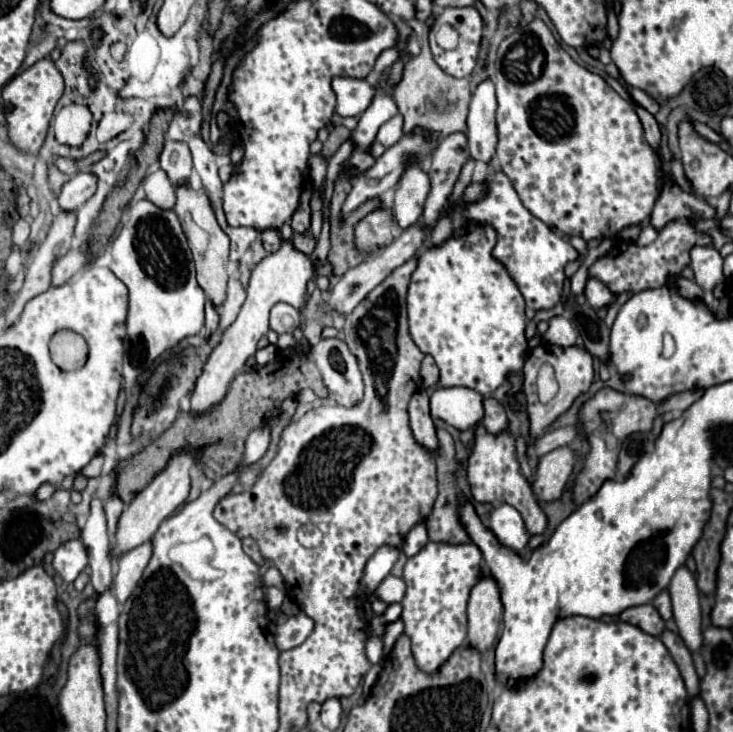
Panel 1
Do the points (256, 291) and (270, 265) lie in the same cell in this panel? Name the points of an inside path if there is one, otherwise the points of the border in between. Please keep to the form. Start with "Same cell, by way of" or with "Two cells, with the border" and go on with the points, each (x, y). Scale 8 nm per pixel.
Same cell, by way of (267, 282)

